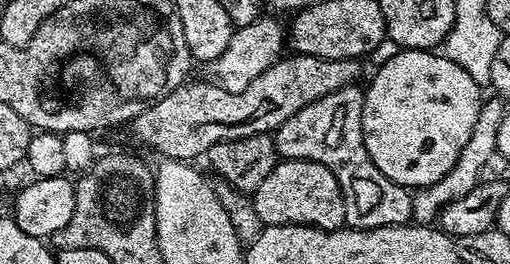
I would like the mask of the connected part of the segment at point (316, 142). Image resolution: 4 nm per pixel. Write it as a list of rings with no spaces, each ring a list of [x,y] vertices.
[[[359,86],[333,90],[323,98],[317,98],[305,106],[305,110],[297,110],[293,118],[289,118],[283,125],[275,129],[273,139],[275,151],[284,160],[312,160],[321,162],[337,178],[341,186],[341,194],[345,202],[345,224],[348,228],[380,228],[405,224],[411,220],[412,193],[401,187],[397,182],[385,178],[377,166],[373,166],[373,158],[369,158],[369,150],[363,145],[363,94],[364,89]]]

